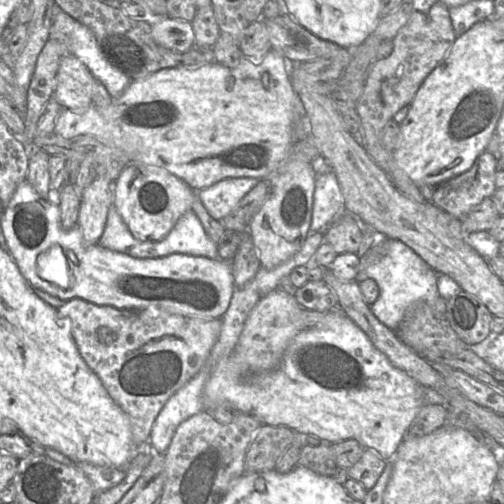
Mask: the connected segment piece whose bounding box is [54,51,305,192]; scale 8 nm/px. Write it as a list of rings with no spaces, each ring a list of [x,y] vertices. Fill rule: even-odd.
[[[270,51],[261,60],[243,58],[239,65],[234,68],[213,62],[196,67],[161,69],[144,79],[130,81],[129,86],[120,96],[111,99],[106,114],[100,114],[94,106],[82,114],[63,108],[56,121],[54,133],[64,139],[72,139],[85,134],[94,136],[105,145],[125,151],[132,162],[131,164],[153,165],[164,169],[186,183],[193,191],[198,192],[227,178],[267,178],[286,161],[286,155],[293,144],[293,129],[297,125],[297,118],[303,116],[305,116],[303,106],[291,84],[289,62],[278,52]]]

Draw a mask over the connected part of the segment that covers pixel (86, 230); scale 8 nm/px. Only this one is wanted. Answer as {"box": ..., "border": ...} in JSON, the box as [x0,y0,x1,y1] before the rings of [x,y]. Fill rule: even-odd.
{"box":[78,176,112,244],"border":[[[96,176],[83,192],[78,213],[78,225],[86,244],[98,244],[111,206],[112,184]]]}

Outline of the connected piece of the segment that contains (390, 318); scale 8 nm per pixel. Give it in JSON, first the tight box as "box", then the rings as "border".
{"box":[365,238,438,330],"border":[[[386,238],[373,264],[365,270],[366,279],[372,279],[379,287],[377,300],[370,305],[371,312],[388,328],[396,330],[406,309],[417,301],[434,300],[438,275],[407,245],[396,239]]]}

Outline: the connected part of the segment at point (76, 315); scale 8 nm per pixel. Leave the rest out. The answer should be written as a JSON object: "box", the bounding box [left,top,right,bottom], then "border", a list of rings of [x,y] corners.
{"box":[57,298,222,447],"border":[[[80,298],[66,301],[57,312],[70,319],[81,357],[127,415],[137,447],[147,445],[155,419],[168,399],[202,369],[222,326],[221,318],[205,321],[158,309],[124,310]]]}

